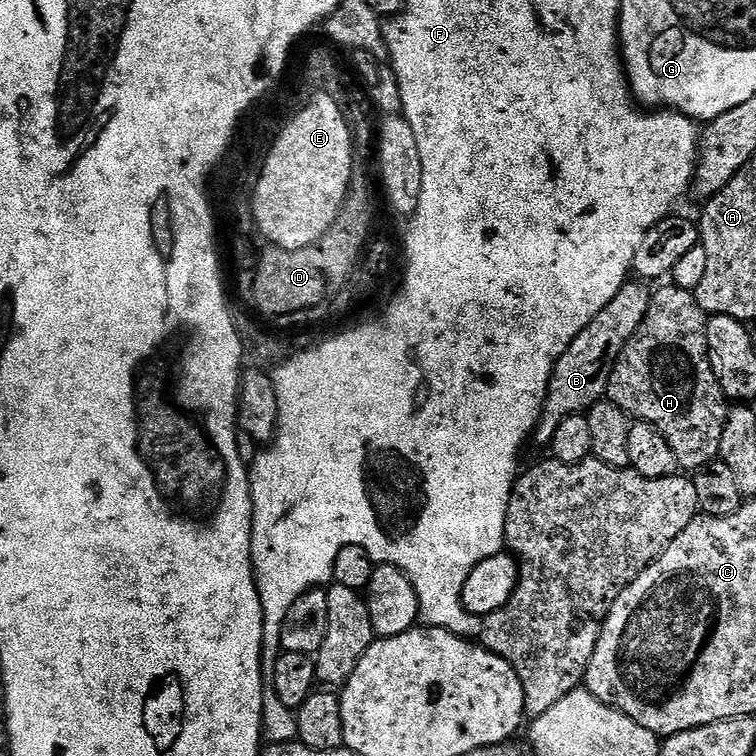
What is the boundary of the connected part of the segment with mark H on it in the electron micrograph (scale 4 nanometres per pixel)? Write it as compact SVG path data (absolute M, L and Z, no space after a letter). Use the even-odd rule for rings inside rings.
M675 286L667 287L652 292L650 310L646 310L642 326L638 326L630 342L626 342L610 374L606 396L623 412L627 412L629 417L654 425L664 435L666 442L670 442L670 450L674 450L674 458L678 458L681 469L699 470L720 455L722 430L726 426L730 404L712 369L712 358L708 354L708 313L700 309L693 293Z

